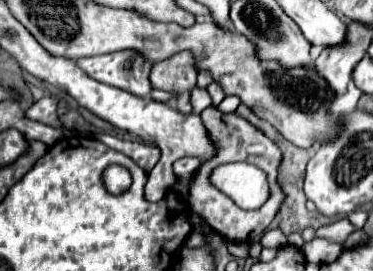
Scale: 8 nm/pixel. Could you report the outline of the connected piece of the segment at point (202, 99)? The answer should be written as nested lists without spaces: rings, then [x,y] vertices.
[[[195,87],[193,89],[193,95],[191,95],[191,105],[193,105],[193,113],[201,113],[203,109],[211,107],[211,97],[205,89],[199,89]]]

